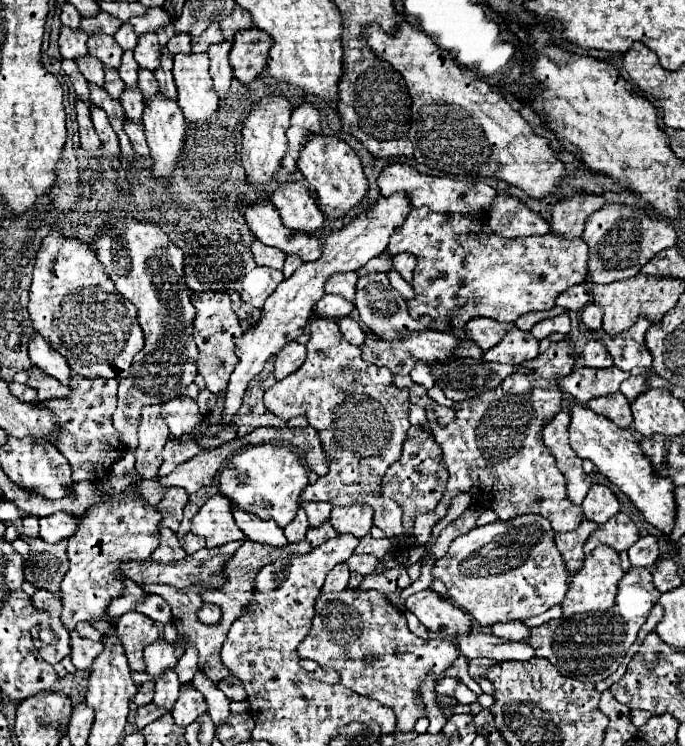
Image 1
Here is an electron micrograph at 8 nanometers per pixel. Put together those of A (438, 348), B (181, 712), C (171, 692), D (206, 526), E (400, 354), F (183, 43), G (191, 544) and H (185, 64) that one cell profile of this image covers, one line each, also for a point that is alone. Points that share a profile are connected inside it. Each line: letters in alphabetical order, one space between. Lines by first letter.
A E
B
C
D
F
G
H

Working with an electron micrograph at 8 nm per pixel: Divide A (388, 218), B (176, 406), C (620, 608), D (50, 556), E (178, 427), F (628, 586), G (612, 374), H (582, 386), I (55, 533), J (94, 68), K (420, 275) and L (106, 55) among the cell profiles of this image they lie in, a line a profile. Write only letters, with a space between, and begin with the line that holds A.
A
B E
C F
D
G H
I
J
K
L

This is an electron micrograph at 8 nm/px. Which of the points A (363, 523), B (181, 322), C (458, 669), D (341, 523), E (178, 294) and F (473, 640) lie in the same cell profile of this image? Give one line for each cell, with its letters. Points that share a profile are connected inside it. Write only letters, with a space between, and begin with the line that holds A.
A D
B E
C
F

